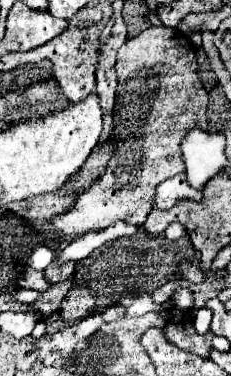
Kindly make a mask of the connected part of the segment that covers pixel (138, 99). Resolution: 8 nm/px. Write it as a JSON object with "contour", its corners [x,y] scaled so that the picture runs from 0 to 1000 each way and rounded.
{"contour":[[[641,72],[597,98],[554,104],[519,125],[502,162],[511,247],[485,359],[511,375],[511,407],[476,423],[442,476],[390,508],[338,519],[294,566],[199,588],[130,588],[147,614],[216,641],[286,636],[303,646],[390,614],[450,614],[511,588],[615,604],[658,561],[684,487],[797,455],[779,380],[805,348],[840,338],[900,343],[900,247],[848,184],[840,120],[762,77]]]}

